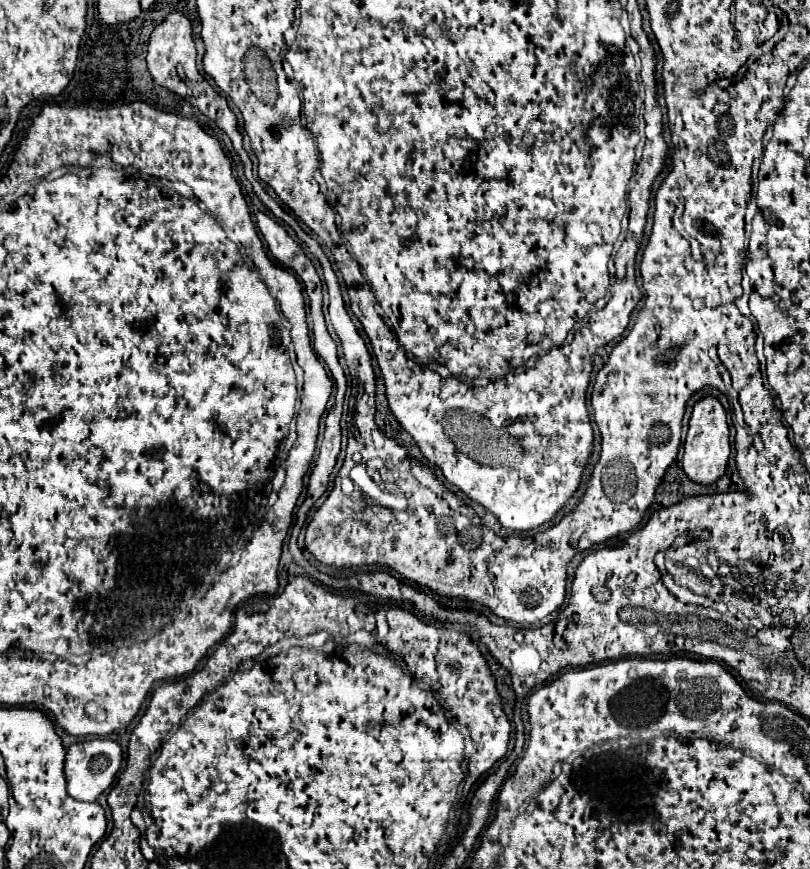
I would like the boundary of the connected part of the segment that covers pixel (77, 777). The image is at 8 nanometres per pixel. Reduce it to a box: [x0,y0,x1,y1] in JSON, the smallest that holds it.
[64,738,122,800]

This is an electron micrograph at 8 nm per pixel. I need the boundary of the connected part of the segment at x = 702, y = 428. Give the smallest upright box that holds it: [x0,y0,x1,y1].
[682,396,730,484]

